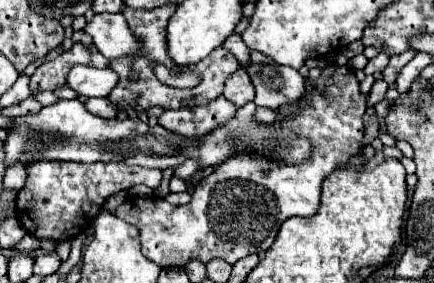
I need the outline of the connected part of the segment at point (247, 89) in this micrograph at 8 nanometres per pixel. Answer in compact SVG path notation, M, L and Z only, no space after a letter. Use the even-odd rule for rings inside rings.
M237 69L225 83L223 97L229 99L235 107L243 107L245 103L255 99L255 89L251 85L251 79L245 69Z

